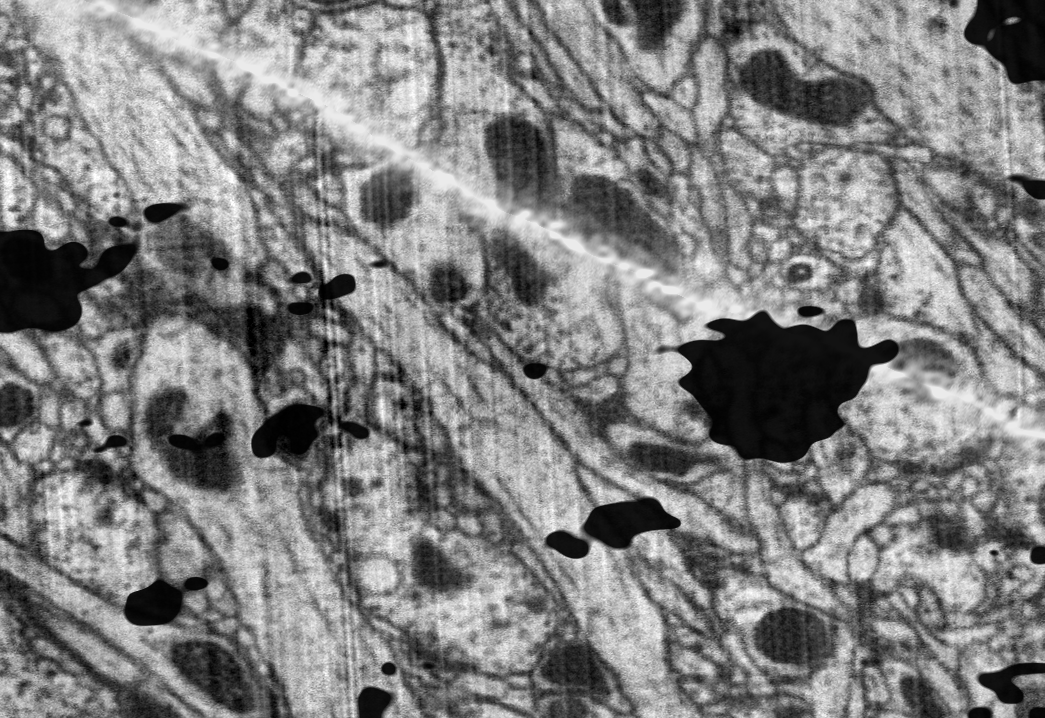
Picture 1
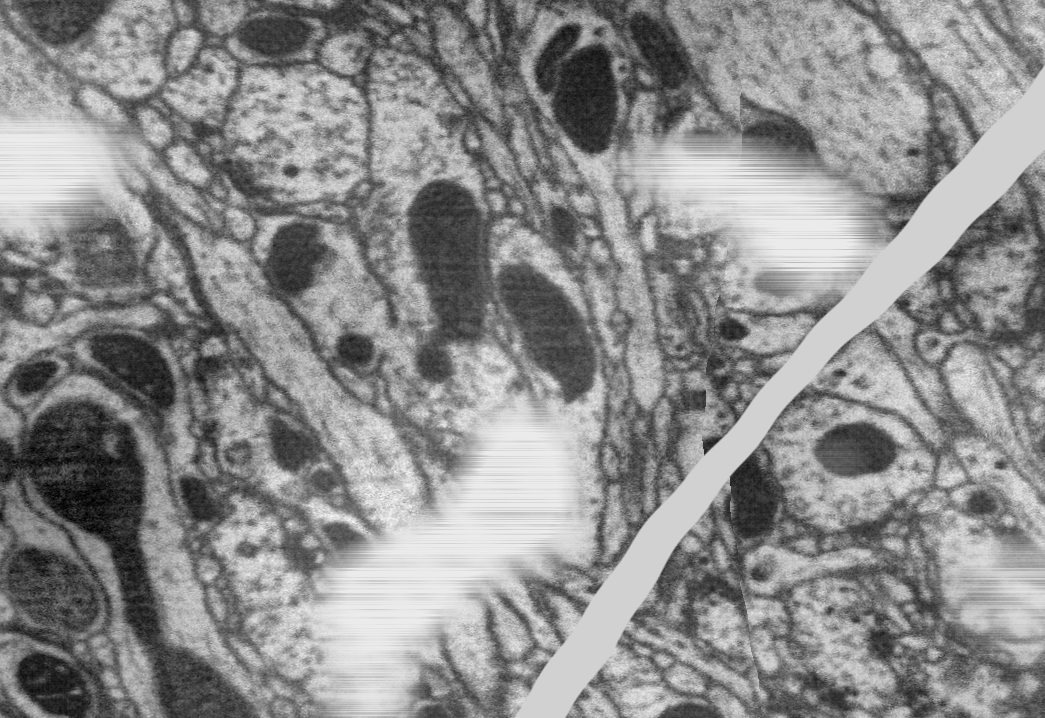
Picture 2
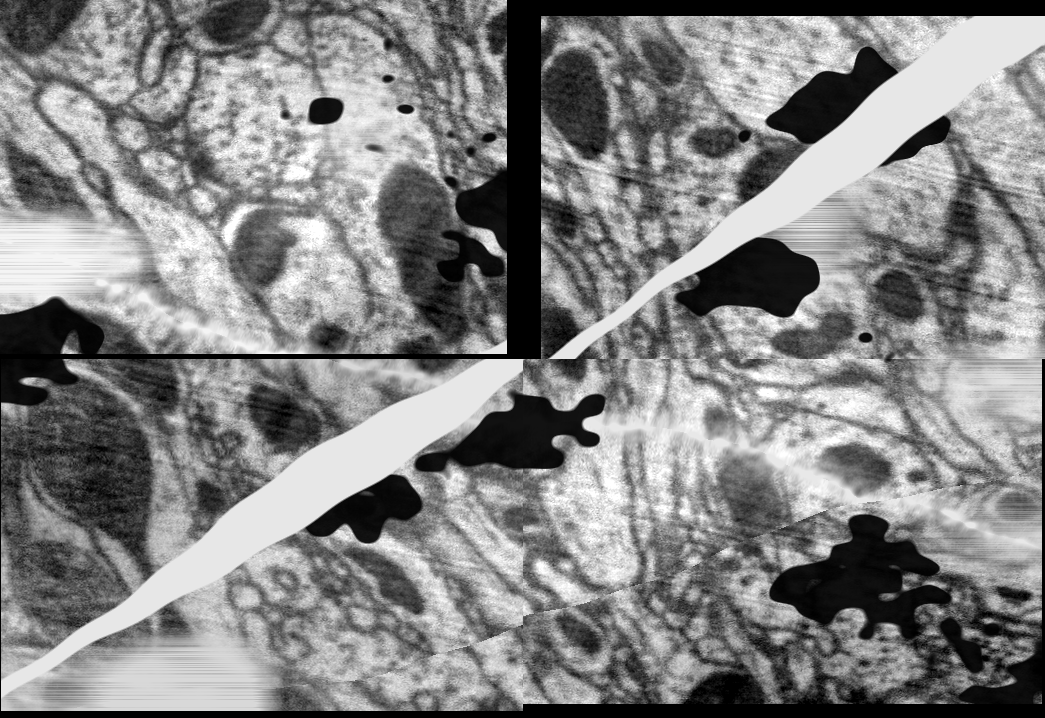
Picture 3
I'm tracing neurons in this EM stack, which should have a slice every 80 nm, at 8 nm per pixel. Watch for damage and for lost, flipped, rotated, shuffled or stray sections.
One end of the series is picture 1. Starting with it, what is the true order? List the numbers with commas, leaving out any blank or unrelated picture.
1, 2, 3

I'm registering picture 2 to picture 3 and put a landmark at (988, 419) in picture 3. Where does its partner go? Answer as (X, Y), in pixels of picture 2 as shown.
(992, 401)

